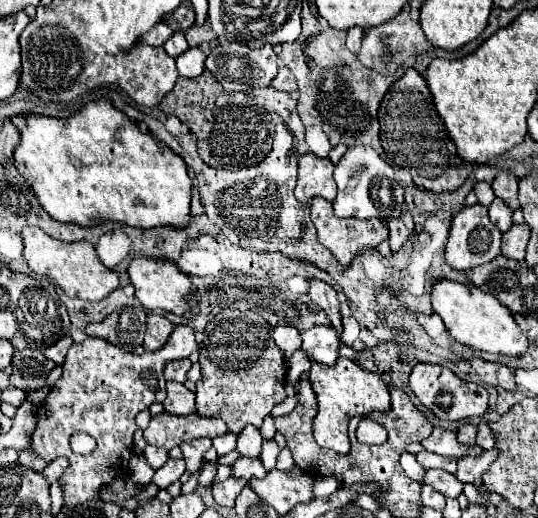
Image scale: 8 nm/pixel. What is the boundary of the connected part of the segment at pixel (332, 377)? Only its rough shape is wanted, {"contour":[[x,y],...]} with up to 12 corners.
{"contour":[[350,359],[312,363],[314,439],[350,451],[348,421],[390,409],[378,375]]}

